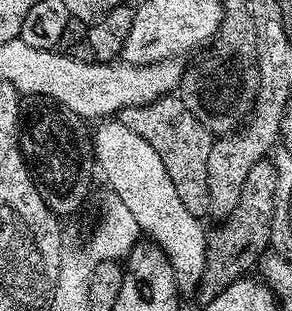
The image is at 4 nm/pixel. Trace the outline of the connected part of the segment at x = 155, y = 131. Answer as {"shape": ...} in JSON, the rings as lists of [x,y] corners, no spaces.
{"shape":[[[165,96],[141,106],[124,107],[118,115],[118,121],[126,124],[126,128],[138,132],[138,136],[142,136],[142,140],[146,140],[150,148],[158,152],[158,156],[162,156],[162,164],[166,164],[166,172],[170,172],[170,180],[174,180],[174,188],[178,188],[182,204],[186,204],[186,208],[190,208],[196,218],[203,219],[210,211],[210,184],[206,184],[206,160],[210,160],[214,136],[194,116],[194,112],[190,112],[190,108],[186,108],[186,104],[178,96]]]}

